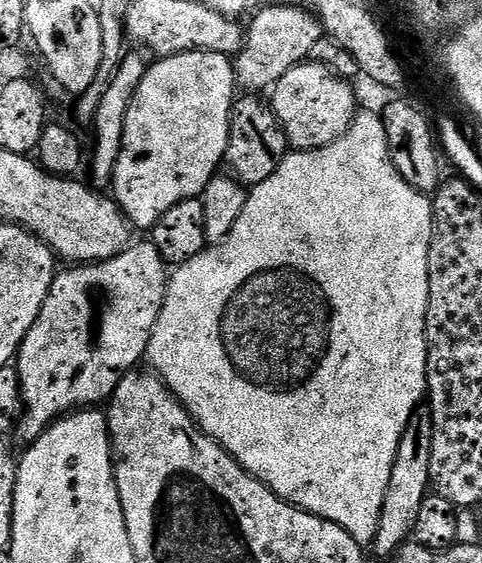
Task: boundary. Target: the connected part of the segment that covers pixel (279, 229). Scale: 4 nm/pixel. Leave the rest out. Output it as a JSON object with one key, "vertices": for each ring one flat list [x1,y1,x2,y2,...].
{"vertices":[[357,112,356,120,352,122,348,133,344,137,339,137,333,145,327,145,321,149,305,149,303,151,289,152,284,162,266,179,266,183,253,185,250,189,248,202,230,235,220,245,213,245,200,253,192,261,179,266,169,276,166,299,162,307,162,315,158,315,158,323,152,332,152,338,148,344,147,360,152,360,151,368,161,377,168,390,177,397,184,405,184,410,196,420,196,425,210,439,214,439,225,451,230,454,237,463,244,468,254,479,261,481,269,491,278,495,286,503,298,507,315,517,326,519,342,531,346,531,362,547,368,547,376,540,376,532,380,523,380,516,386,499,386,491,390,487,390,477,394,467,394,459,398,455,398,447,404,438,406,427,412,421,413,415,421,408,420,400,425,400,428,391,428,328,426,327,426,315,428,314,428,256,432,246,432,231,434,228,434,205,425,194,419,193,394,167,390,159,388,150,388,140,386,139,386,127,379,116,372,113]]}

